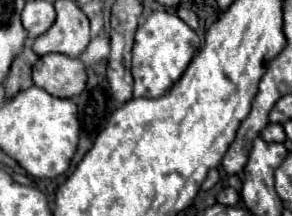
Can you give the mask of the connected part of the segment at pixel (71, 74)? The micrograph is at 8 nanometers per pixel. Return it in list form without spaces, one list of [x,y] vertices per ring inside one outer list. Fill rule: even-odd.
[[[66,54],[40,56],[32,68],[34,84],[56,98],[72,98],[86,86],[86,70],[82,60]]]

